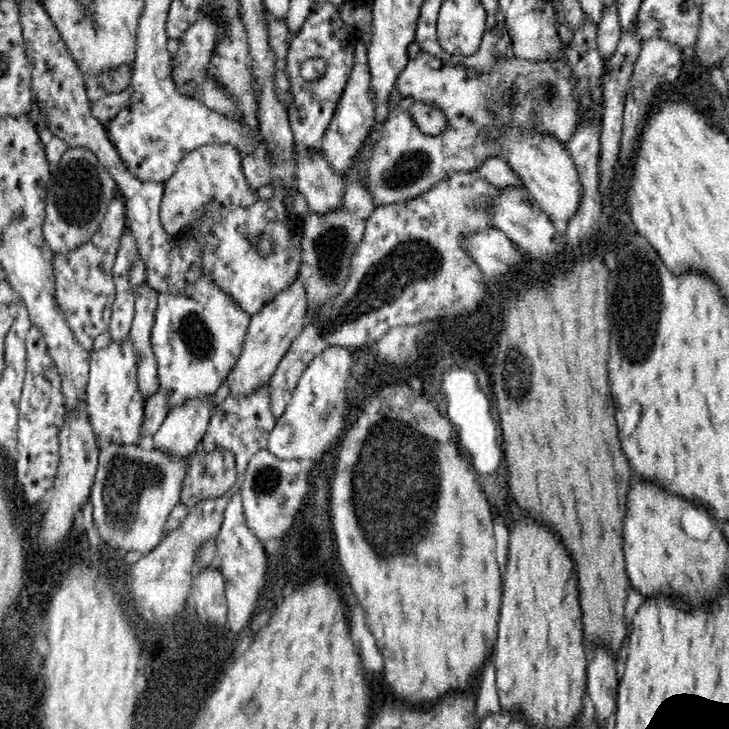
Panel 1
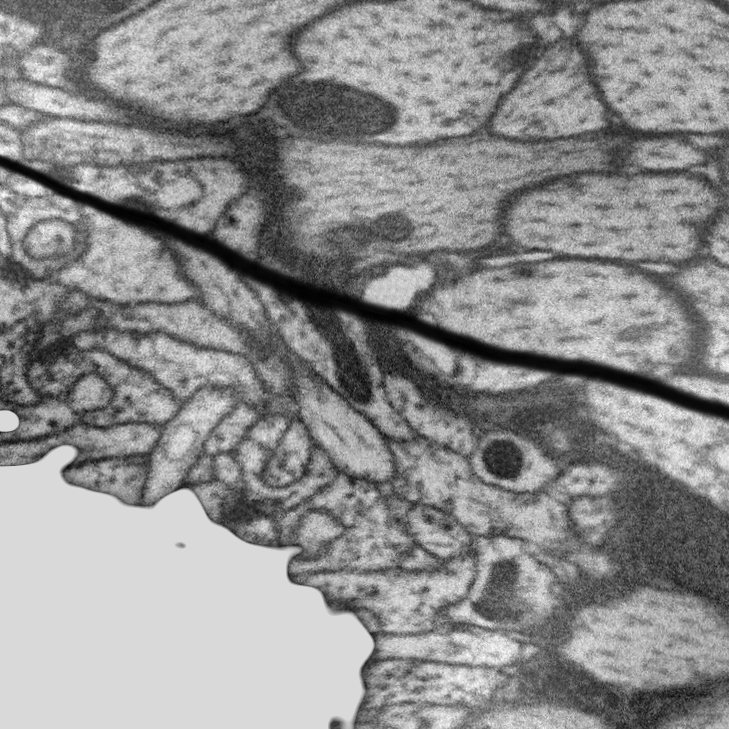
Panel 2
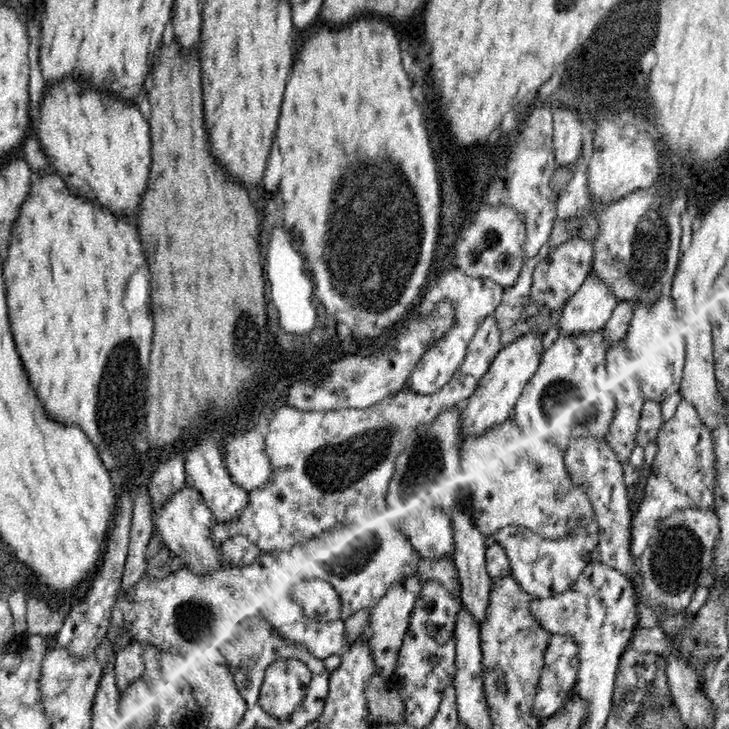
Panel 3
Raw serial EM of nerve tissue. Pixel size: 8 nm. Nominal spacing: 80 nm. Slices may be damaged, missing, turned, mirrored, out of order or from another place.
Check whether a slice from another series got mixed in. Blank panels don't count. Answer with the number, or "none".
none

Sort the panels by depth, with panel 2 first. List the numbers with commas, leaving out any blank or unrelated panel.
2, 1, 3

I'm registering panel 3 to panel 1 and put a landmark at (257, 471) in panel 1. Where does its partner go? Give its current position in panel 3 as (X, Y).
(512, 271)

